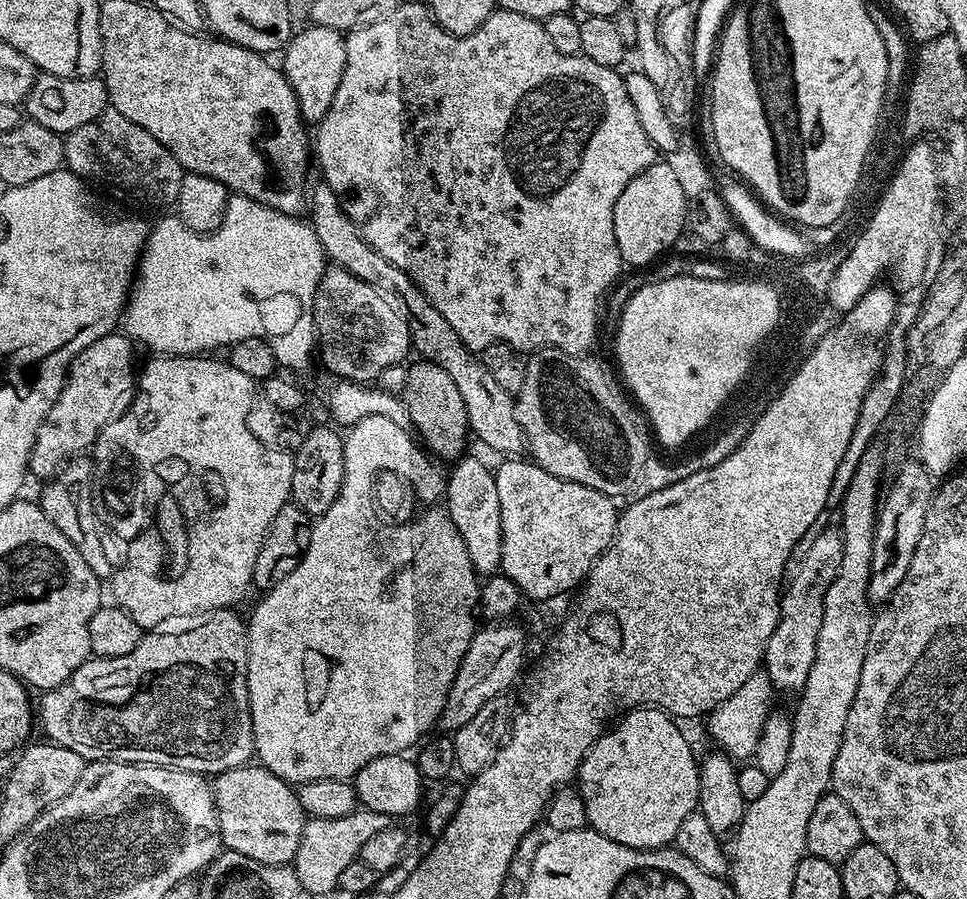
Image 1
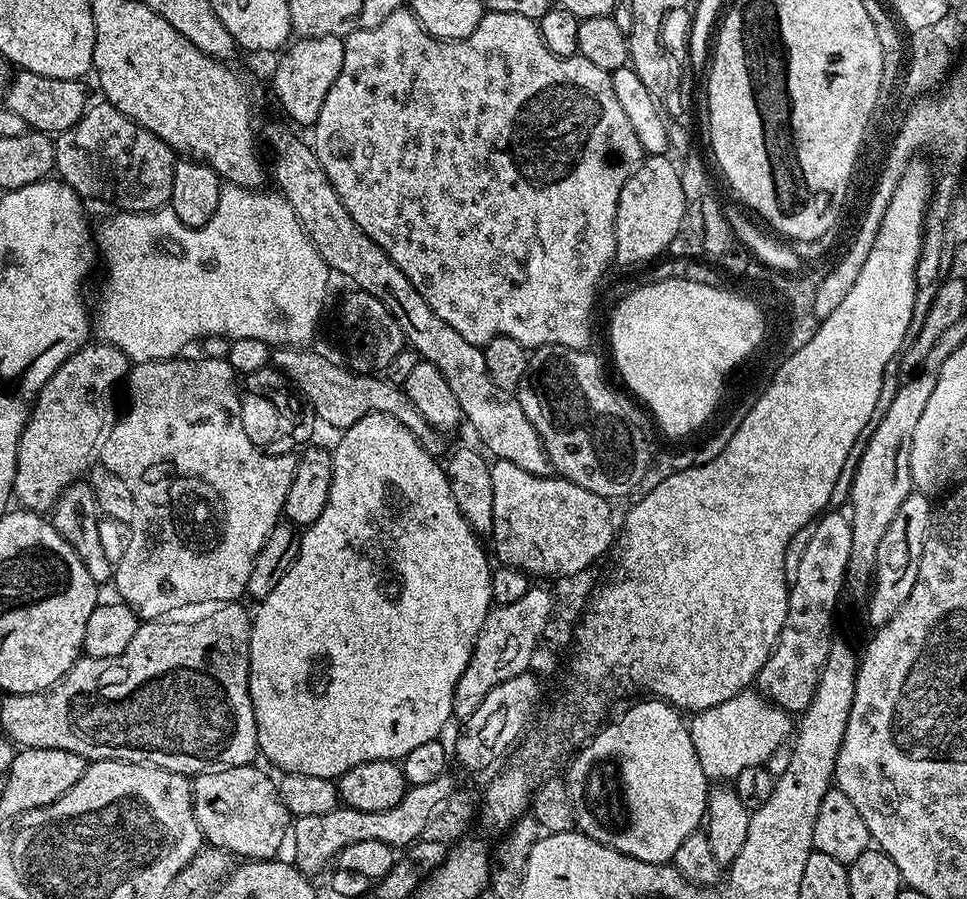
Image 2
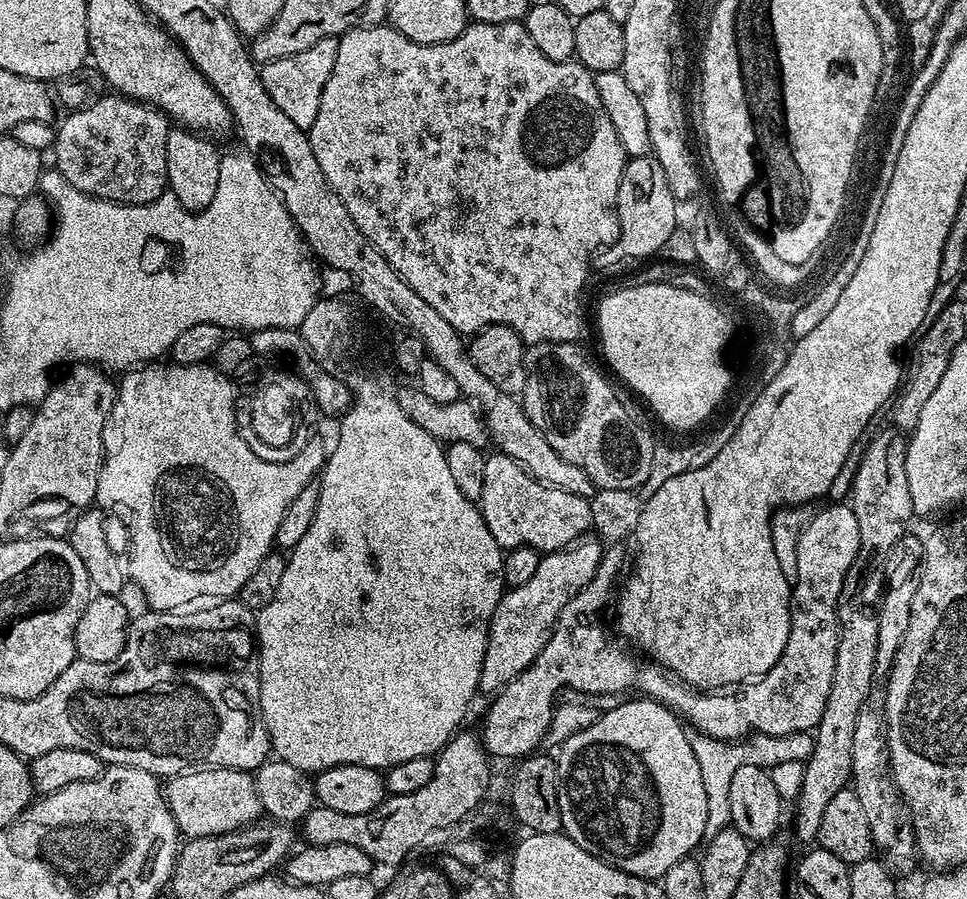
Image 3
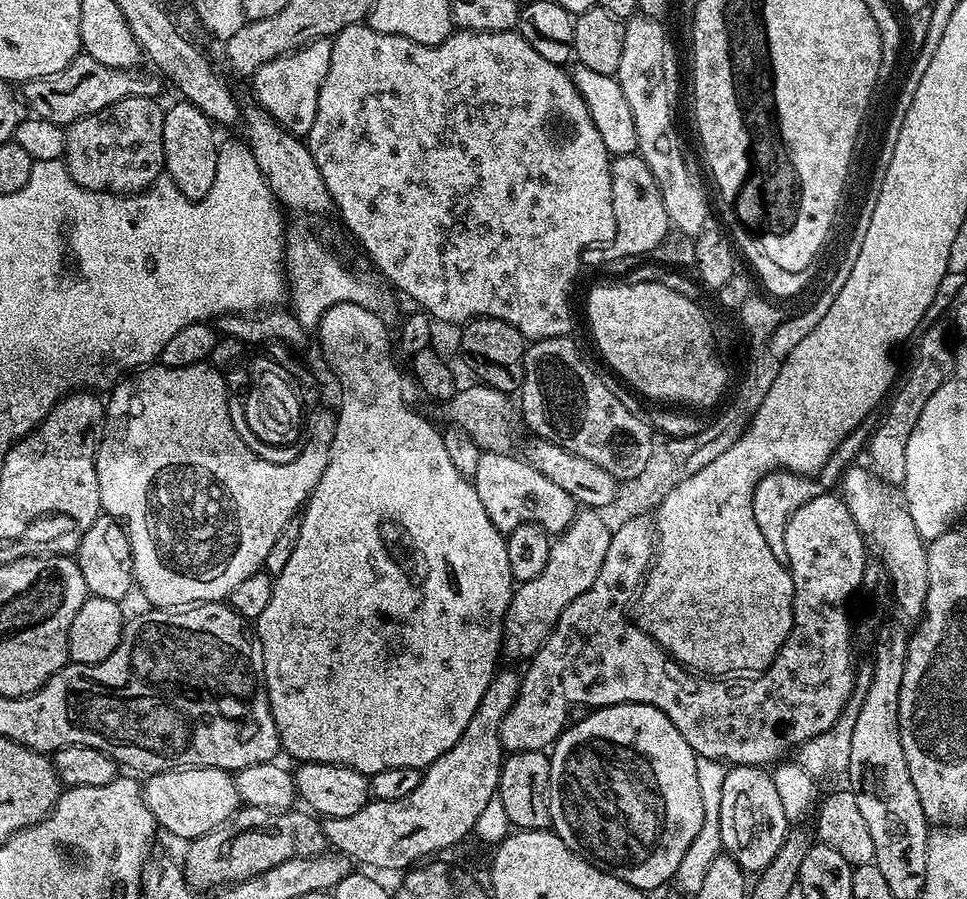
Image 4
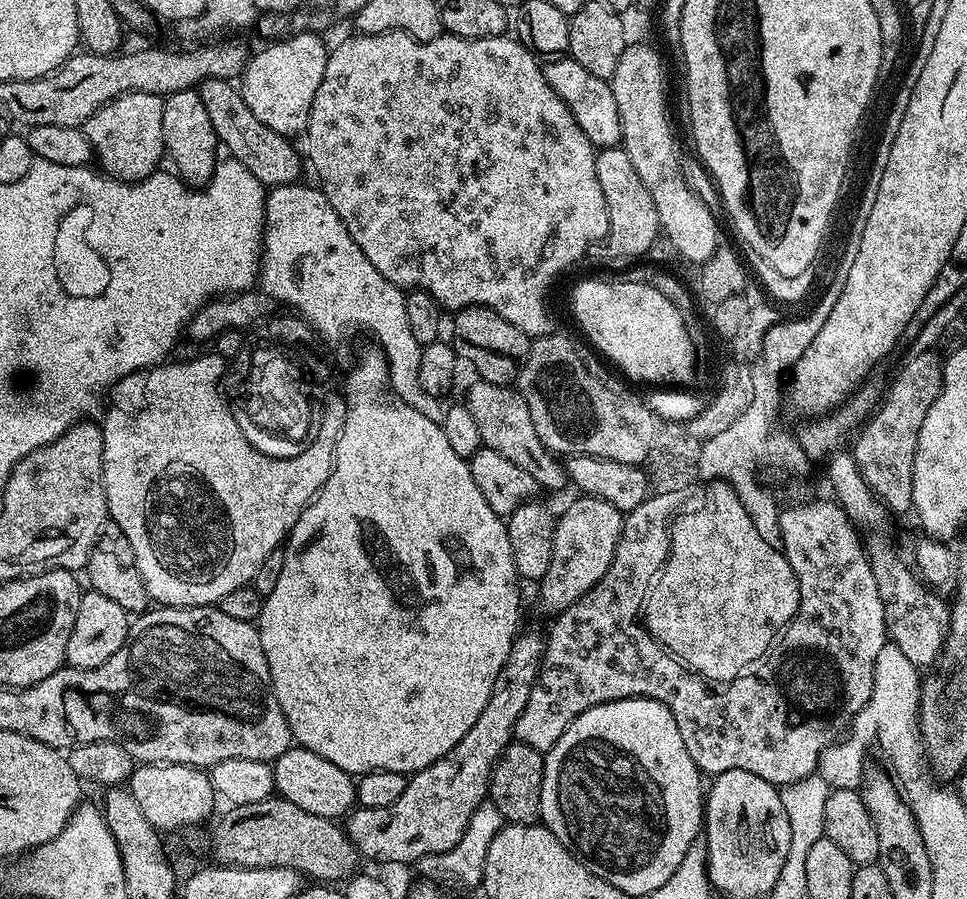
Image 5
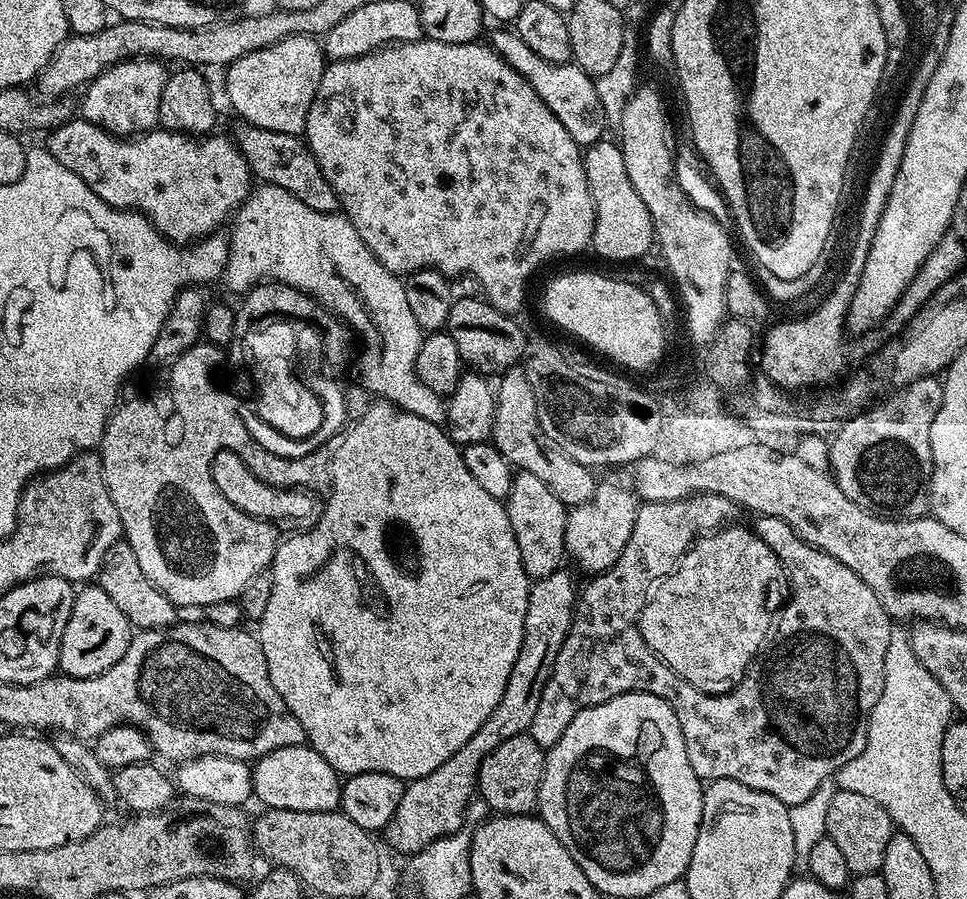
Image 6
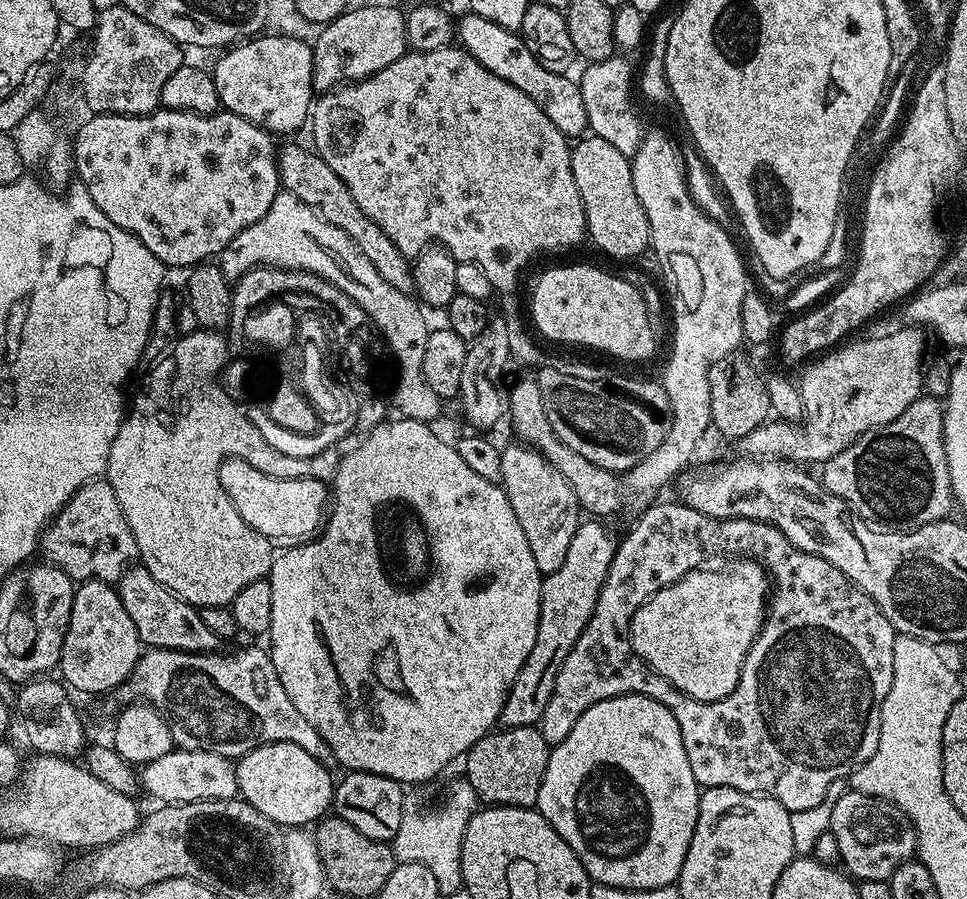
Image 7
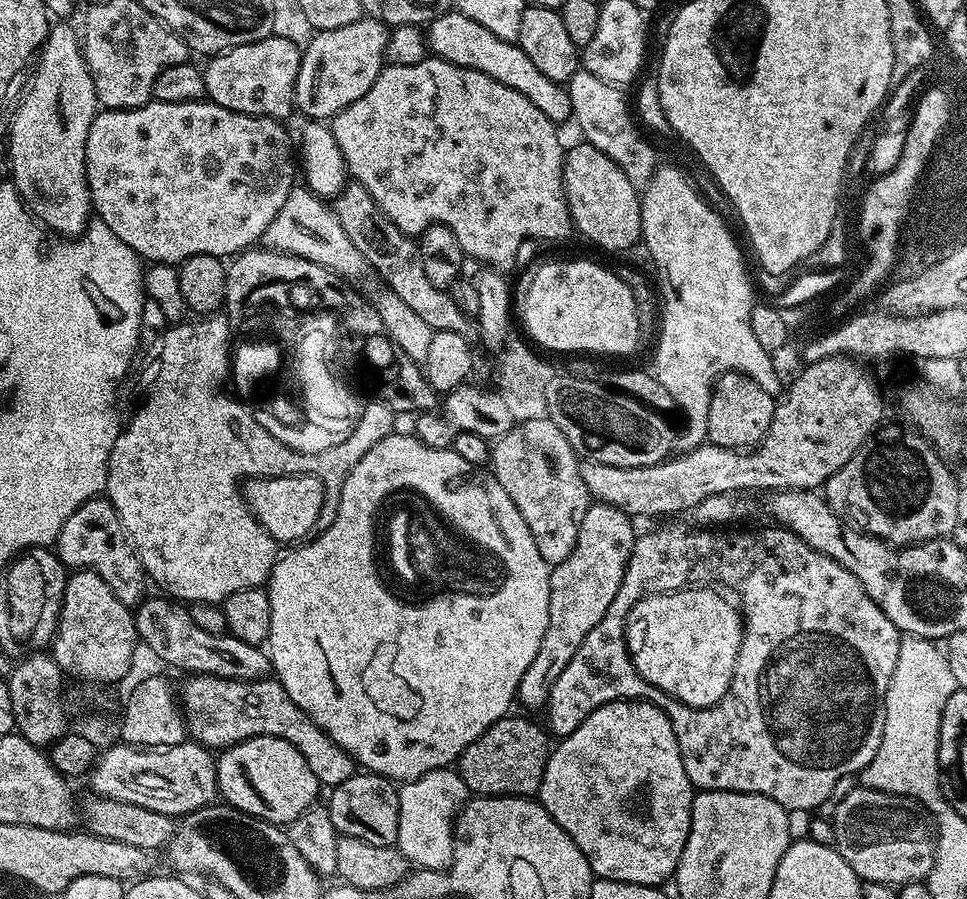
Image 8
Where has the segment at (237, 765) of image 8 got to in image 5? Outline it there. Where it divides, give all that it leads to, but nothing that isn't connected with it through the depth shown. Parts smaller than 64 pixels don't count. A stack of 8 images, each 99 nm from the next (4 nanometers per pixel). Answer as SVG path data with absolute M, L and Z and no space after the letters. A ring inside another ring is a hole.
M299 746L289 748L275 760L272 764L272 777L276 783L275 791L283 799L294 802L294 806L302 806L302 810L310 810L310 814L318 814L327 820L336 820L340 815L343 817L351 813L357 803L357 781L349 772Z

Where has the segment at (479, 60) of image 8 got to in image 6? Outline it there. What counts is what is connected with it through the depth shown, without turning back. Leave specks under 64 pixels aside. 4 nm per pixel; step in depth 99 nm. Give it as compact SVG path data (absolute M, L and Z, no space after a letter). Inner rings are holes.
M512 30L494 33L490 46L510 67L518 70L518 74L522 74L530 86L534 86L534 94L538 94L538 98L550 106L554 118L566 126L566 134L570 134L576 144L587 146L605 139L606 119L602 102L598 98L596 81L587 76L577 64L551 64L546 62L546 58L538 58L538 54L534 54L534 50L530 50L530 46L526 46L526 42L522 42L522 38Z

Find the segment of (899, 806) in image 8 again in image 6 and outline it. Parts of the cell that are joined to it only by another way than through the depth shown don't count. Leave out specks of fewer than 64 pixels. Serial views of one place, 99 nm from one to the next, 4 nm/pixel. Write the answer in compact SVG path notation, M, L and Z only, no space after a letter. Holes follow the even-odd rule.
M837 791L830 801L826 817L826 832L829 838L842 849L849 873L861 876L867 872L880 872L884 866L884 855L894 825L890 814L874 798L862 794Z

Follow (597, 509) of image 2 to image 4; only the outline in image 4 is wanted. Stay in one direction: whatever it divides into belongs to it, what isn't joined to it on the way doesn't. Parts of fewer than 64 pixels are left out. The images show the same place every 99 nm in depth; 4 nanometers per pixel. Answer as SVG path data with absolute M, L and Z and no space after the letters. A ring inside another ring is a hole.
M494 451L481 452L478 467L472 477L478 498L496 529L505 534L518 526L536 523L549 534L559 534L568 528L578 511L576 501L566 490L539 474L528 462L517 455L498 454Z

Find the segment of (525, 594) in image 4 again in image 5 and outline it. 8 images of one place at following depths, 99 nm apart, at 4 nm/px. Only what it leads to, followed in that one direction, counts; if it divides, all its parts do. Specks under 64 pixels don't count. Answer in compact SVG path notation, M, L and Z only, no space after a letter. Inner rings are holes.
M575 497L564 513L559 513L554 530L554 554L550 554L550 570L538 581L540 604L551 614L565 612L582 594L586 594L610 570L618 538L622 534L625 513L602 498Z

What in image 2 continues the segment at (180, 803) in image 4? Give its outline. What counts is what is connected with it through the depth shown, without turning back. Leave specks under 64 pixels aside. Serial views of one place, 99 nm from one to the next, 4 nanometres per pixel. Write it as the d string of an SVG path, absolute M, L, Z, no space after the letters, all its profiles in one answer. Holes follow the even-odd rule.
M255 763L217 772L202 772L192 780L192 805L198 818L198 826L211 847L223 848L233 857L244 856L248 860L271 860L290 836L288 807L282 802L275 779L271 780Z

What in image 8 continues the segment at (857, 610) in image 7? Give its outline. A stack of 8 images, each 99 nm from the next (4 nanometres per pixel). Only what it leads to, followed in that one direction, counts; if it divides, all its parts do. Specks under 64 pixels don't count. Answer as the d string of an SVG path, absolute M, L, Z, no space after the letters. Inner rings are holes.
M664 522L661 528L652 528L649 532L641 531L636 537L630 562L626 562L626 574L622 574L622 586L618 586L618 594L614 594L614 602L610 602L610 610L602 614L602 622L582 638L582 646L574 650L574 658L566 662L566 670L558 674L554 686L550 690L550 698L546 705L548 712L548 724L546 728L553 737L563 738L574 734L594 710L606 706L615 700L646 700L649 704L658 706L670 718L670 726L674 726L674 738L678 738L678 750L682 754L682 766L686 766L686 778L690 778L693 789L705 792L753 792L759 796L770 798L778 802L782 807L789 810L804 810L811 813L819 809L822 802L830 797L834 790L835 783L843 775L856 776L868 765L870 758L878 754L878 742L882 742L882 726L884 725L884 699L886 690L890 686L890 678L894 674L894 666L898 666L898 646L900 645L901 632L886 618L886 614L866 594L862 582L846 570L834 558L814 550L802 538L798 538L791 530L783 526L771 526L772 528L760 528L757 532L732 532L728 537L724 537L720 530L709 530L704 526L691 526L687 528L684 524L672 524L676 522ZM725 584L728 588L736 591L735 599L738 601L739 611L742 613L744 622L744 637L742 646L738 650L738 662L734 666L734 678L730 682L728 692L712 708L691 708L650 686L638 674L638 670L632 664L628 656L628 643L624 637L624 622L628 619L630 610L642 598L647 596L657 596L659 592L677 592L679 588L691 588L693 586L712 586Z

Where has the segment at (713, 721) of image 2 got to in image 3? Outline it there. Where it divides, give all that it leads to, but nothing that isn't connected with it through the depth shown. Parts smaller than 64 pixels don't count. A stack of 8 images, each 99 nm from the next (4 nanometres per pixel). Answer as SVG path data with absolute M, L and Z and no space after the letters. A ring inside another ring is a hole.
M794 732L790 735L772 736L753 733L742 741L710 739L700 733L693 733L689 740L694 758L698 758L698 770L702 770L702 786L706 786L706 830L705 837L718 834L730 824L730 778L742 766L758 766L772 769L782 762L804 762L811 756L815 739L811 733Z

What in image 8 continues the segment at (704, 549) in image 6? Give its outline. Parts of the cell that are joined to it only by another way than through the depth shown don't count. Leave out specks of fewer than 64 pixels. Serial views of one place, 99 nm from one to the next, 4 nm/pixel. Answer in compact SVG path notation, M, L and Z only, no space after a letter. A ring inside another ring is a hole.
M693 586L647 596L635 604L624 622L628 656L638 674L691 708L712 708L726 695L744 637L737 605L715 591L712 586Z

